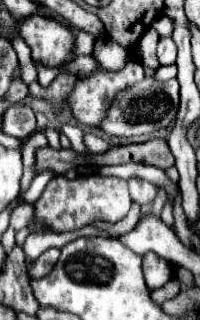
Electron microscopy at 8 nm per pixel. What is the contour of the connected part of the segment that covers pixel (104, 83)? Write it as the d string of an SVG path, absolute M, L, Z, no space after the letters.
M131 58L123 70L99 70L89 78L81 78L69 96L73 116L85 126L99 128L99 122L103 122L103 114L107 114L107 106L111 106L115 94L143 78L143 66L135 58Z

